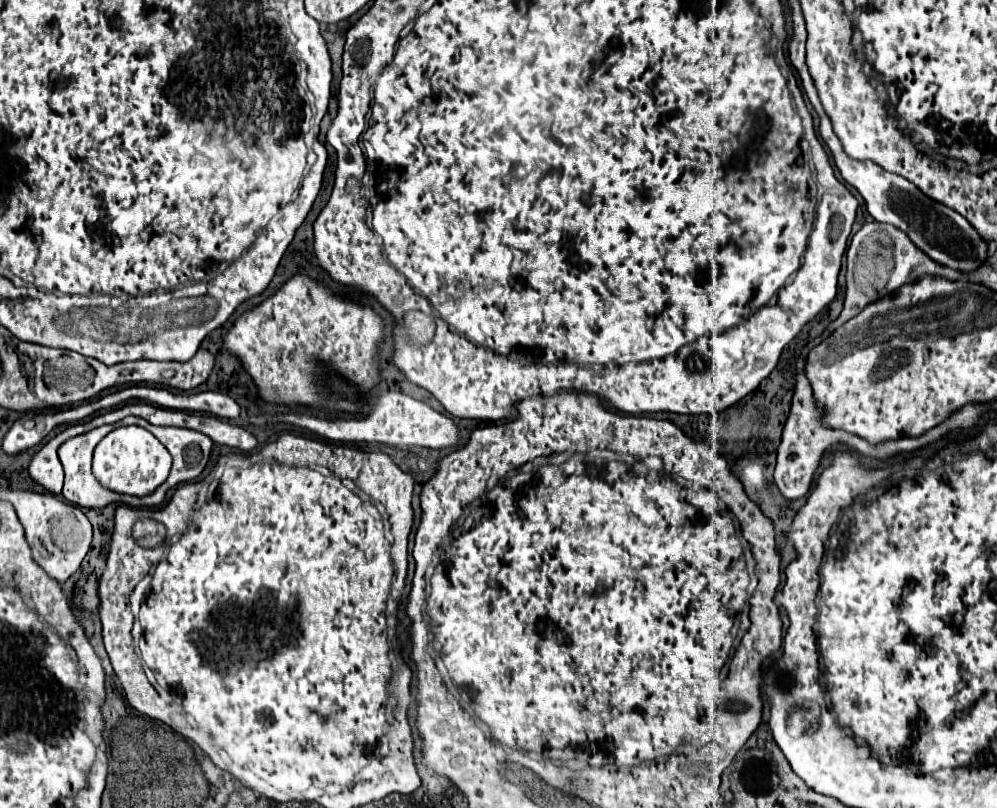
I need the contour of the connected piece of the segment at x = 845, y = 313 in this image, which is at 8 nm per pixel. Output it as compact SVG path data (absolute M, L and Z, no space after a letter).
M876 221L866 223L852 238L852 242L848 246L846 251L846 295L844 299L843 310L840 316L826 328L828 332L834 332L836 328L840 328L842 324L846 324L850 318L854 318L856 314L862 312L862 308L868 306L868 302L876 302L880 298L886 298L890 296L892 292L900 290L904 284L912 284L912 282L918 282L920 278L924 276L938 276L938 278L946 278L946 280L954 280L954 272L946 272L942 276L942 270L948 270L948 268L942 268L942 266L936 266L936 262L928 260L928 256L924 256L910 240L906 240L906 234L900 232L898 228L890 225L879 223Z

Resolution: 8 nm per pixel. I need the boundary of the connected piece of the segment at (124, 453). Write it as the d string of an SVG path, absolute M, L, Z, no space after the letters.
M120 426L104 436L96 446L92 472L96 472L96 478L98 482L102 482L102 486L114 492L144 496L150 494L150 490L156 490L156 486L160 486L168 478L170 466L172 458L168 450L148 430L140 426Z

